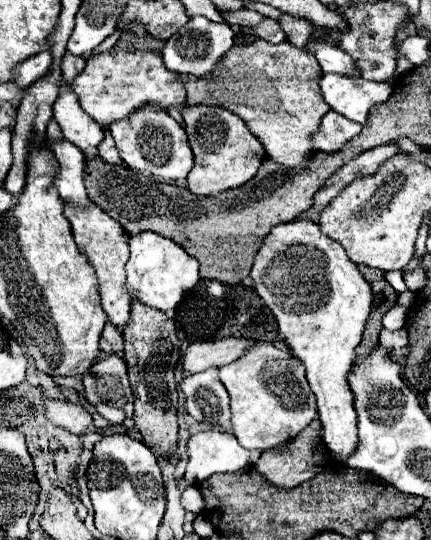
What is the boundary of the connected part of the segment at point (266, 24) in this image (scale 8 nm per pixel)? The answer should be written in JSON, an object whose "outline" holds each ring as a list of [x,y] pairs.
{"outline":[[[264,18],[262,24],[256,24],[256,26],[252,26],[250,30],[252,30],[254,36],[264,38],[264,40],[270,40],[272,44],[284,42],[284,40],[286,40],[286,34],[282,32],[280,24],[278,24],[276,20],[272,20],[272,18]]]}

